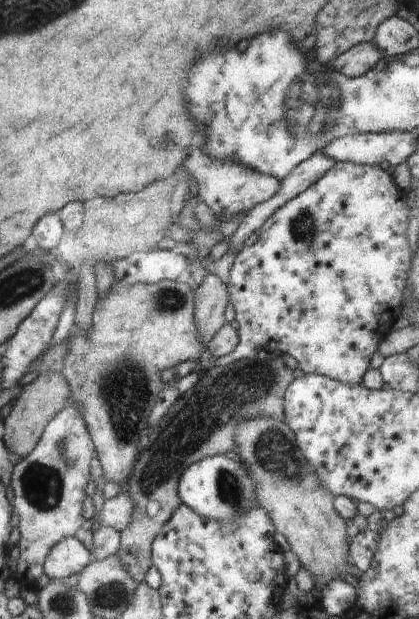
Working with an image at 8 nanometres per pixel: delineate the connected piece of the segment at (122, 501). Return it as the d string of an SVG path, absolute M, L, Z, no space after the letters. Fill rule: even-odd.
M121 492L113 498L105 499L103 508L90 520L89 526L97 522L101 526L109 526L120 533L131 525L136 510L136 503L129 492Z

